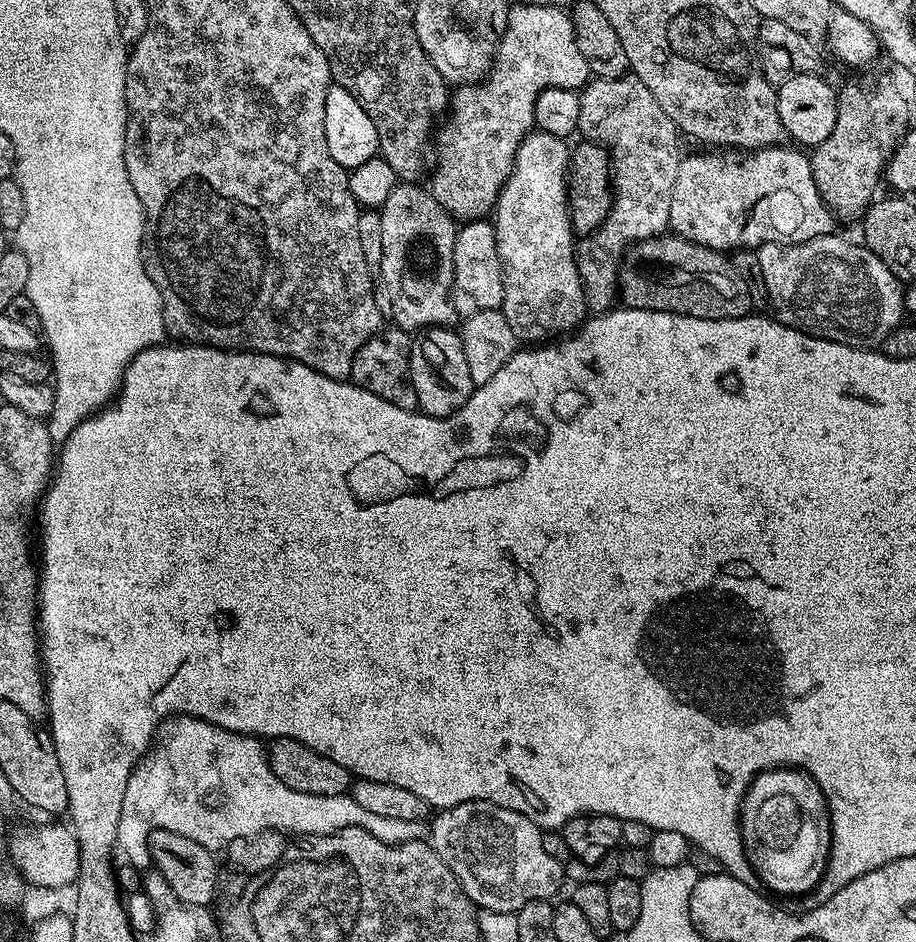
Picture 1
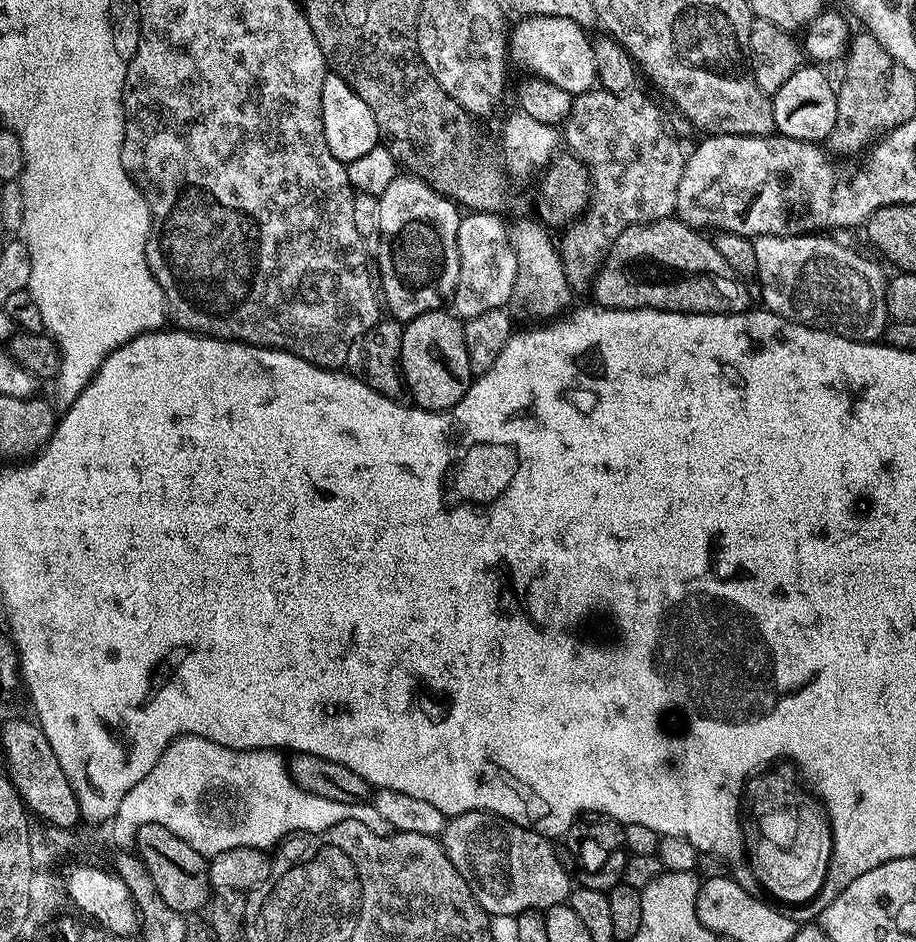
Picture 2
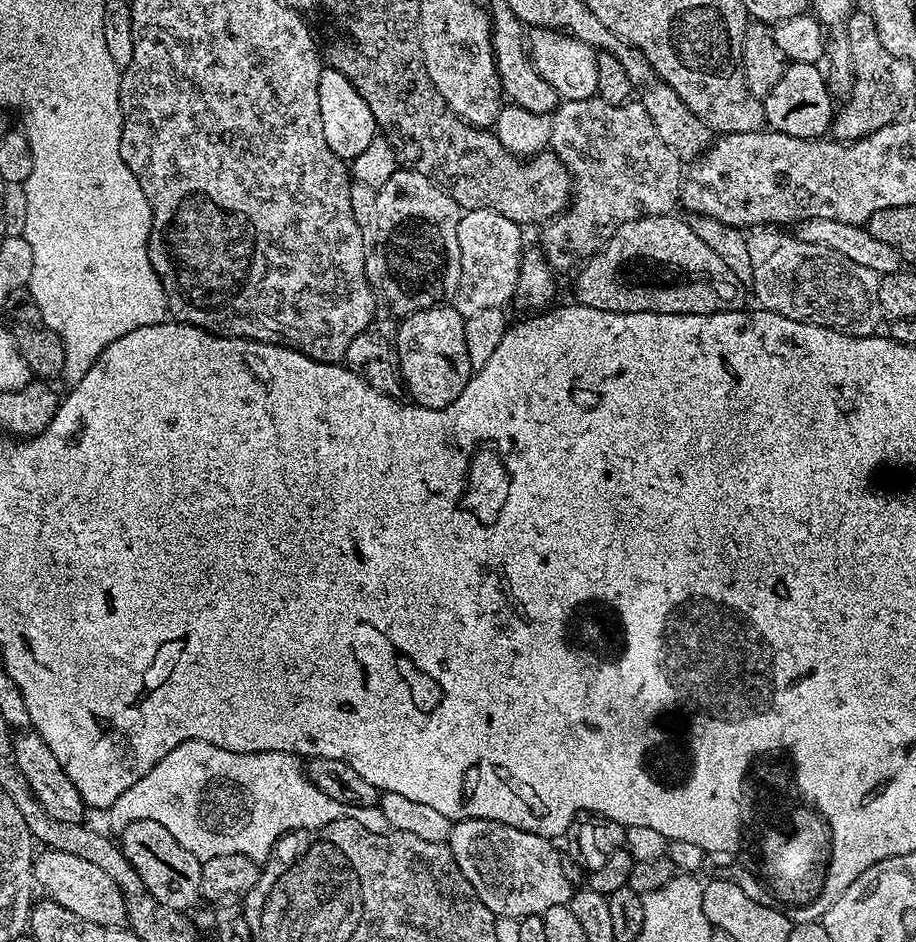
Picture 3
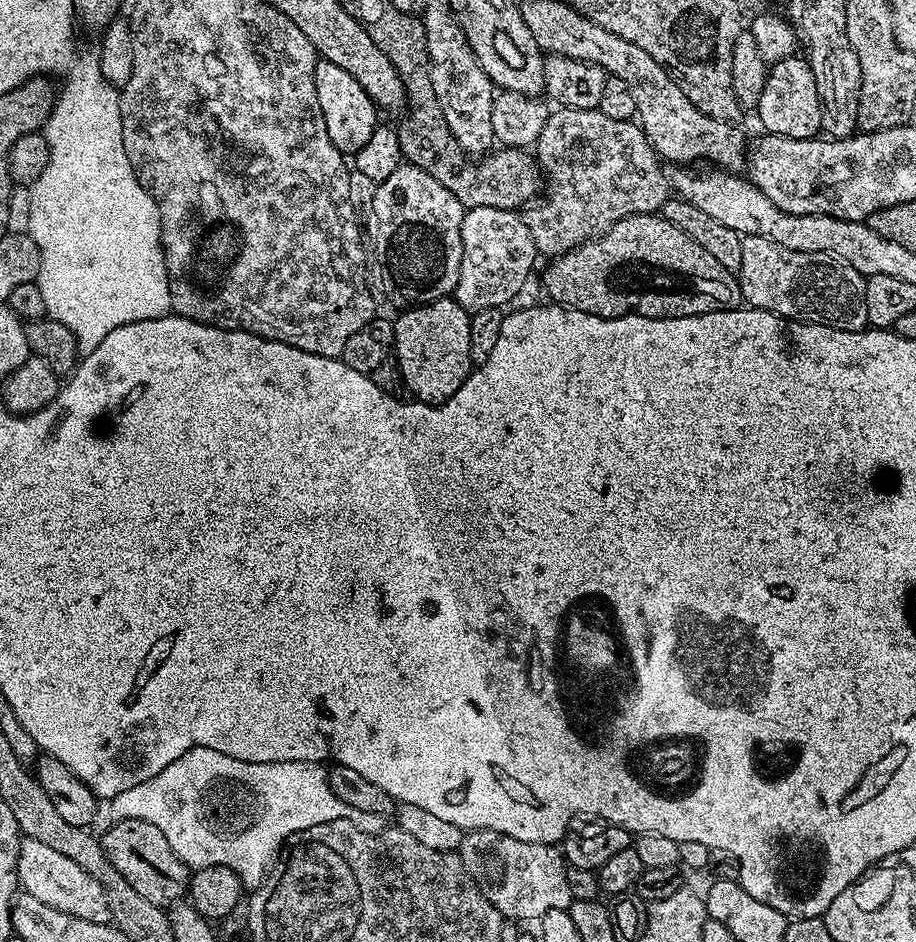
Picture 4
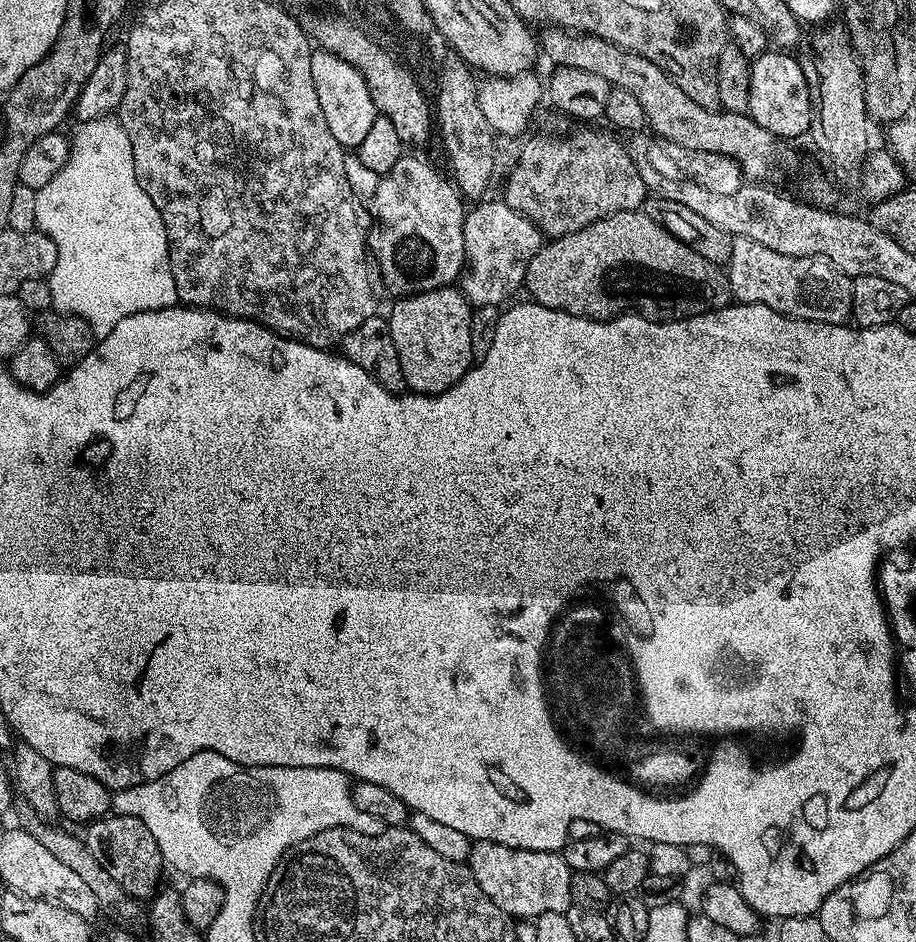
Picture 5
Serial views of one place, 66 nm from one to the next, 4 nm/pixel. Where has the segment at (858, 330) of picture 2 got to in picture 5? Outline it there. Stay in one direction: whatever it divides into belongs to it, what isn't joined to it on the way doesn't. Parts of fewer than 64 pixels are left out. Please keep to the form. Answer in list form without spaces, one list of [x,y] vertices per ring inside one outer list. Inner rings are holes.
[[[738,236],[733,242],[726,275],[733,297],[741,304],[770,306],[770,310],[794,320],[813,320],[823,324],[848,324],[852,320],[853,277],[824,256],[778,254],[778,250],[762,246],[762,242]]]

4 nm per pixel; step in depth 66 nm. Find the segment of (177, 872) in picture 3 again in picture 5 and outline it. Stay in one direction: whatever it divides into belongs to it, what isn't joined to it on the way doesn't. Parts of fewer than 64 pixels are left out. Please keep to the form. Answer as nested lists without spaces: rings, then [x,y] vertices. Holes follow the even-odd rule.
[[[109,814],[100,820],[93,820],[85,832],[88,833],[83,833],[82,839],[88,845],[90,854],[94,854],[102,870],[106,870],[106,874],[122,886],[126,895],[144,902],[157,891],[161,883],[160,868],[165,867],[164,859],[158,850],[158,842],[154,842],[150,830],[146,830],[138,818]]]

